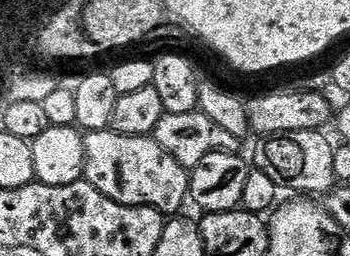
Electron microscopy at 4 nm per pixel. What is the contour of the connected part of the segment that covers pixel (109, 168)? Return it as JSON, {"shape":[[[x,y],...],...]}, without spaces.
{"shape":[[[110,130],[105,132],[89,132],[84,135],[85,170],[87,183],[93,185],[105,198],[113,198],[113,202],[125,206],[149,206],[164,214],[179,214],[183,203],[188,203],[191,194],[191,178],[188,169],[177,162],[170,154],[165,154],[161,146],[151,136],[122,136]]]}

